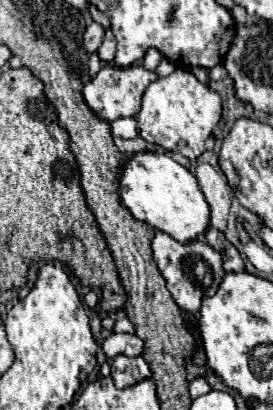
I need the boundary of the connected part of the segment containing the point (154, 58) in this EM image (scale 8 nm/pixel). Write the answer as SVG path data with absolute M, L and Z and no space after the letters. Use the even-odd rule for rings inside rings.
M150 48L150 50L146 52L146 56L144 56L144 64L142 64L142 66L144 66L146 70L154 70L154 68L160 64L162 58L164 58L164 56L162 56L156 48Z

